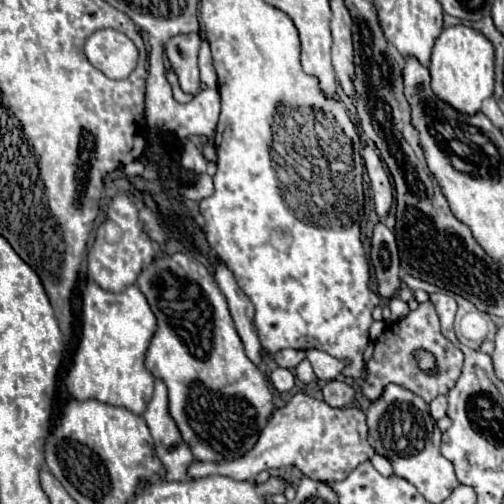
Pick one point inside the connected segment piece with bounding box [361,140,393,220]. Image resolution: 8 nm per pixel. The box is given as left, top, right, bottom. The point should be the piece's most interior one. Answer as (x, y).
(382, 194)

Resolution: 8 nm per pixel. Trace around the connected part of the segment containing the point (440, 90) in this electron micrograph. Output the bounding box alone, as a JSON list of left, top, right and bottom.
[431,24,495,114]

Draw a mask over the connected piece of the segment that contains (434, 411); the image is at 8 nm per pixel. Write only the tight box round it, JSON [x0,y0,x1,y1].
[429,396,447,420]

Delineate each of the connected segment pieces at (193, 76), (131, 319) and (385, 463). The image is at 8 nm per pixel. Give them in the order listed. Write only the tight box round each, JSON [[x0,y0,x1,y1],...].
[[165,34,201,94],[65,280,157,414],[371,454,393,476]]

